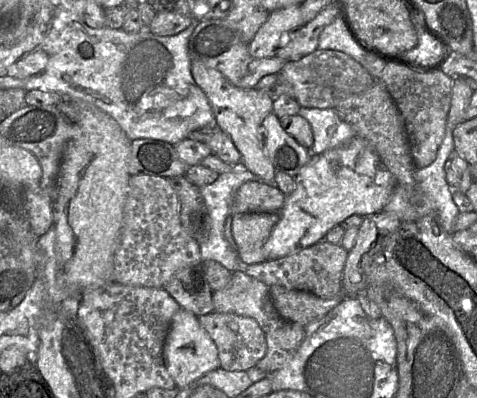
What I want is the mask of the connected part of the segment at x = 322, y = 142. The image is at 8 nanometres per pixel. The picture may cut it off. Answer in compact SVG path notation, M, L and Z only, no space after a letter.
M303 108L298 113L311 125L314 143L312 155L319 155L339 147L356 136L350 124L343 121L335 108Z

